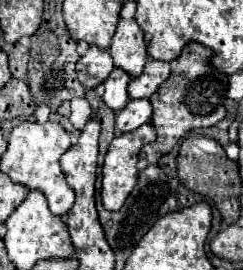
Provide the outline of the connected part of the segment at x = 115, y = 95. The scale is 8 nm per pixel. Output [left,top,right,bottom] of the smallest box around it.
[103,70,131,112]

